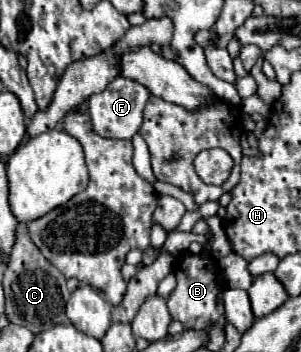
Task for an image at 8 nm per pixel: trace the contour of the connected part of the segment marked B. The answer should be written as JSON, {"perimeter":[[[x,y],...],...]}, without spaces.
{"perimeter":[[[183,252],[175,270],[177,276],[177,286],[173,294],[167,300],[167,308],[173,320],[179,320],[185,330],[205,330],[209,334],[211,326],[225,328],[225,308],[221,294],[227,288],[227,280],[221,274],[221,266],[215,256],[205,256],[205,254],[193,254],[193,252]]]}

